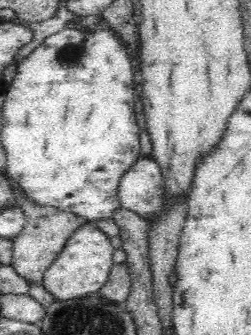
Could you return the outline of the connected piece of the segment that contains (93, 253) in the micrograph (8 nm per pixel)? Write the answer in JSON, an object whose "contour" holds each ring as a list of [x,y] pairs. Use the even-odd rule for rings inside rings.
{"contour":[[[89,221],[68,239],[59,257],[45,270],[42,285],[57,301],[77,300],[92,296],[109,279],[113,269],[113,246],[110,237]]]}

